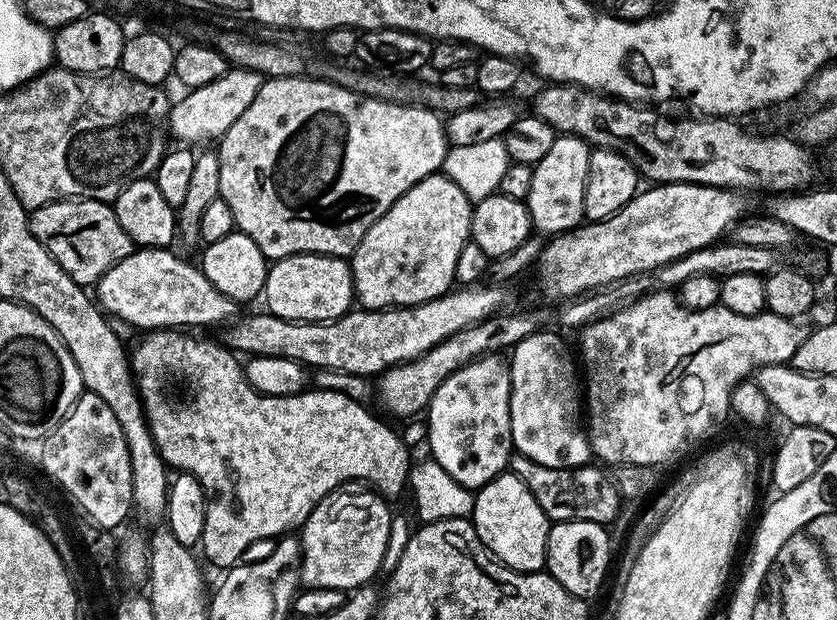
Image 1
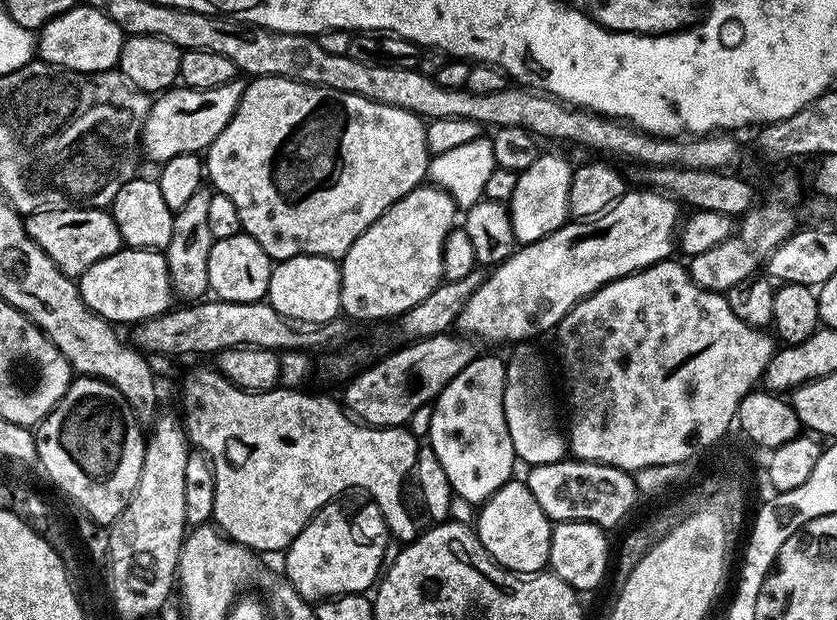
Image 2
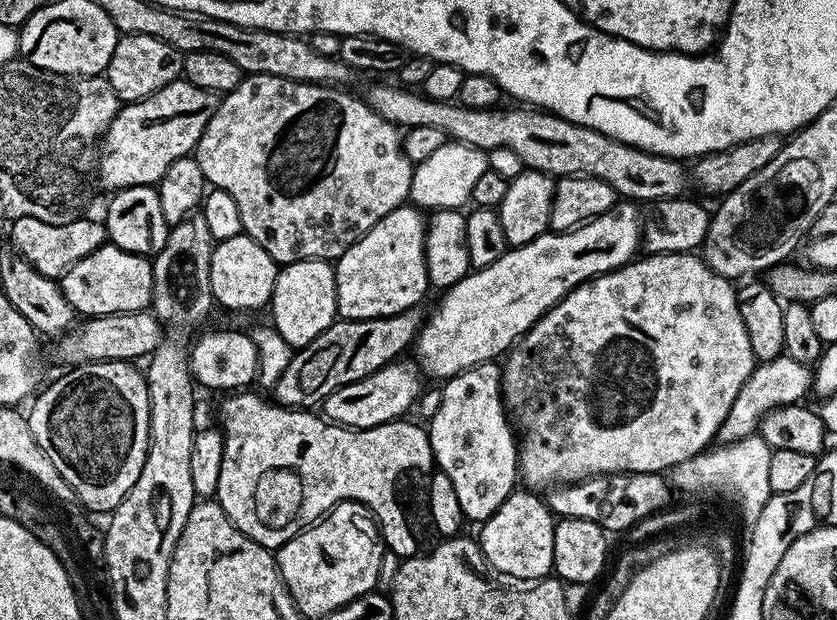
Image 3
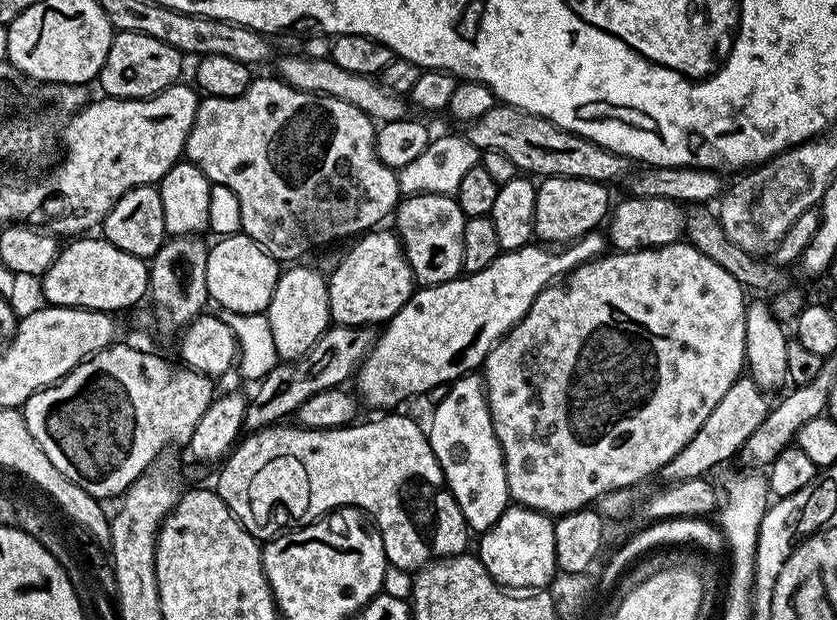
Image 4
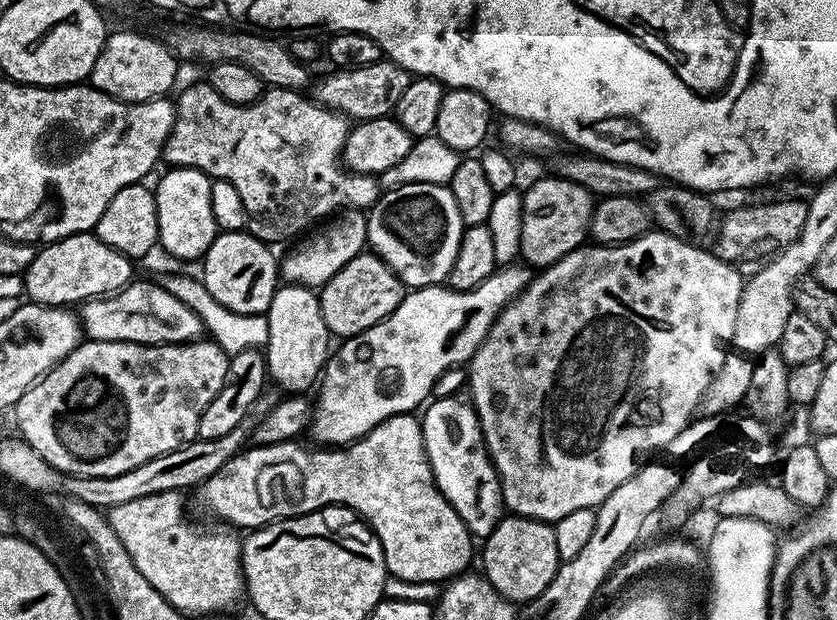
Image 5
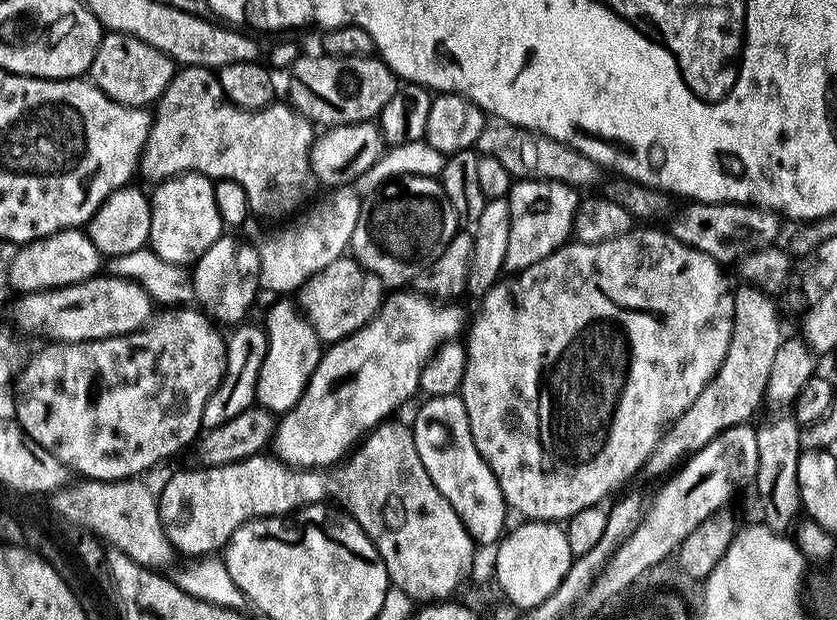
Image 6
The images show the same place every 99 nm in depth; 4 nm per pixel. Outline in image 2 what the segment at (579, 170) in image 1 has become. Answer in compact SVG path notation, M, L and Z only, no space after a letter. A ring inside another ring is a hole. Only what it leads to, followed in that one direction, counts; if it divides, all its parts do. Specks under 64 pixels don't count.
M546 151L528 169L519 173L518 186L514 186L510 201L510 222L521 245L538 242L569 223L573 179L574 168L568 165L567 158Z

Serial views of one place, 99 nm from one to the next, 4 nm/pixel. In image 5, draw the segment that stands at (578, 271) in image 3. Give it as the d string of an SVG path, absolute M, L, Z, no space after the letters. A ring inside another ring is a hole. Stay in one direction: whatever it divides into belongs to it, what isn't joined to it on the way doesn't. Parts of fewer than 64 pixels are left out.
M501 267L468 292L456 292L447 286L413 288L386 318L362 330L357 336L347 337L341 343L344 345L329 355L318 380L320 393L314 396L310 421L310 433L317 440L315 443L320 446L347 446L353 440L361 440L370 429L392 416L415 413L415 408L419 409L433 395L432 387L443 372L459 364L460 367L467 365L484 341L496 315L528 285L529 269L516 267Z

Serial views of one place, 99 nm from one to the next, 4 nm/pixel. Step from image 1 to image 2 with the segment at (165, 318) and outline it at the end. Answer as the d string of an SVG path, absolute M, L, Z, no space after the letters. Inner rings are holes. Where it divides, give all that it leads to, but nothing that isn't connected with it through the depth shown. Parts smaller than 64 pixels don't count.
M121 248L84 271L77 279L77 288L88 309L116 326L161 316L174 304L168 259L157 249Z

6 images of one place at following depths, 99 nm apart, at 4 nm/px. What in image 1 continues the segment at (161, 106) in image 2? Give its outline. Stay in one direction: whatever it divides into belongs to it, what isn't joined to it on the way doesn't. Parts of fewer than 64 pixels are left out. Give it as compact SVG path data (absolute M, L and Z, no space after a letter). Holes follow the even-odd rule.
M233 67L224 73L222 78L210 82L201 88L185 91L180 101L171 105L168 114L167 131L172 132L180 140L212 140L223 136L224 131L238 118L242 118L242 110L250 106L260 89L262 78L257 72L248 72L245 68Z

